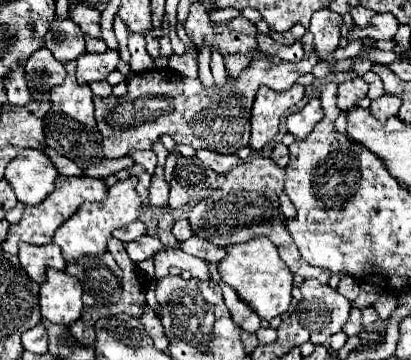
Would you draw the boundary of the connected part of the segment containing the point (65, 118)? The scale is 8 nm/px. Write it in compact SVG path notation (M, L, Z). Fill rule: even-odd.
M67 61L65 69L67 69L67 79L65 83L61 83L59 87L51 89L51 109L45 115L45 143L55 149L57 153L73 159L81 169L85 169L83 165L87 163L87 167L91 165L99 165L101 163L101 143L99 143L99 131L93 119L93 95L87 83L77 83L75 79L75 61Z

